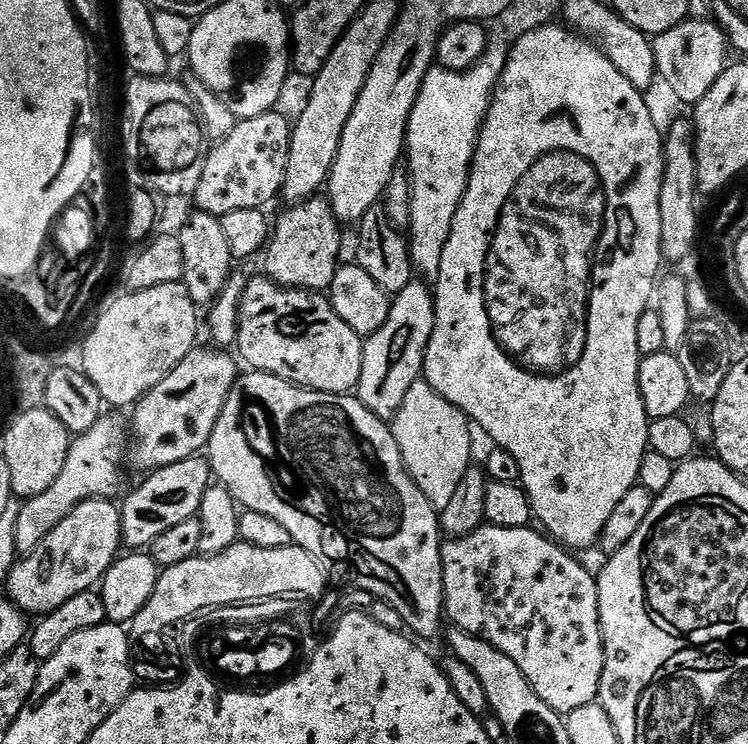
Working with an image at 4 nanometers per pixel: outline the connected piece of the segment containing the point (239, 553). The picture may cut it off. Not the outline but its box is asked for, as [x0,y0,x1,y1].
[130,542,325,632]

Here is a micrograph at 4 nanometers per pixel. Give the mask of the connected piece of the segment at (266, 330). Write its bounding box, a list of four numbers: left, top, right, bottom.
[235,274,364,394]

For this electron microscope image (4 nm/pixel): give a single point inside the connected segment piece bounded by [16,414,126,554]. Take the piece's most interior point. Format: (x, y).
(92, 471)

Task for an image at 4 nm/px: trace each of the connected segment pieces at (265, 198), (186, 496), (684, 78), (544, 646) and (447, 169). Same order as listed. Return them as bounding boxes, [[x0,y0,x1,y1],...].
[[194,110,292,217],[122,454,214,550],[654,18,730,106],[442,523,604,714],[406,42,509,277]]

